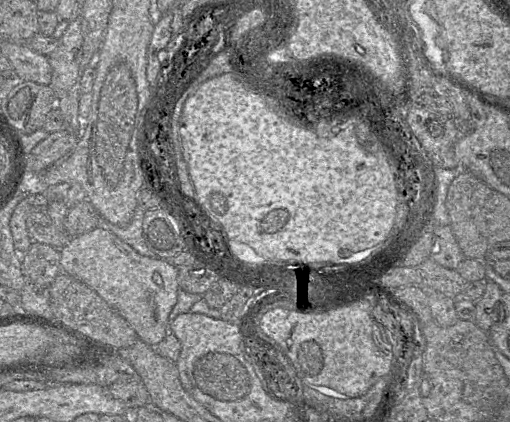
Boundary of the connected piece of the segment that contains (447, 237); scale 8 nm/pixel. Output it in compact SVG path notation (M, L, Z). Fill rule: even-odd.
M435 225L434 244L430 258L448 269L457 269L465 259L452 232L451 225Z

